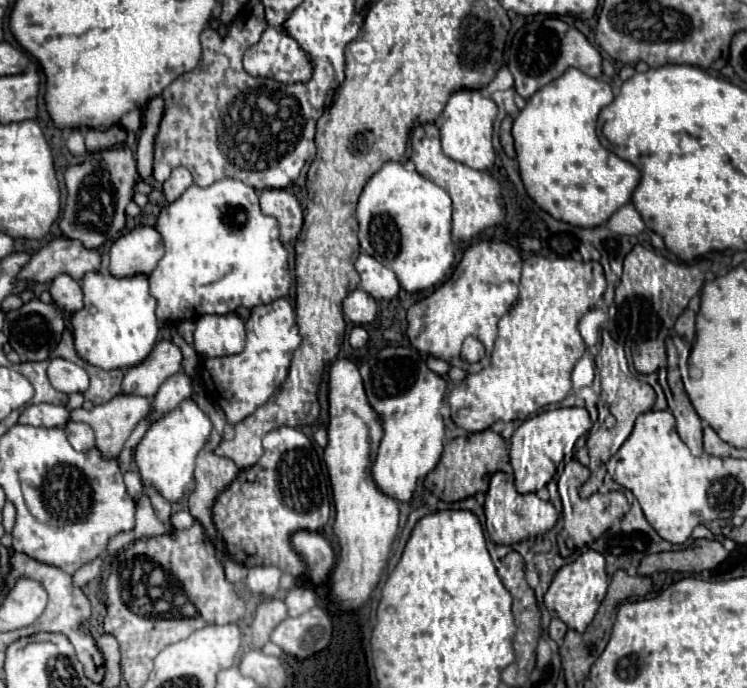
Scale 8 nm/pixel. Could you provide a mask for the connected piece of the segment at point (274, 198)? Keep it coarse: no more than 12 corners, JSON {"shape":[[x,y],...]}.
{"shape":[[264,189],[260,209],[280,223],[282,243],[302,229],[302,207],[284,189]]}

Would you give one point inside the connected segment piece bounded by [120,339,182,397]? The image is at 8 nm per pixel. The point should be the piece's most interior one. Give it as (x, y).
(165, 360)

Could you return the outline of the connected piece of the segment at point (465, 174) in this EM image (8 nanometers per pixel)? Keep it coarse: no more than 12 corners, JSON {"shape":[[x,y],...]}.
{"shape":[[434,123],[412,131],[412,163],[452,197],[452,237],[500,225],[500,185],[442,153]]}

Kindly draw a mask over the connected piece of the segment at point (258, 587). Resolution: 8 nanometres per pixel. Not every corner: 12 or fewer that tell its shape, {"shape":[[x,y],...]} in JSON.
{"shape":[[250,567],[246,589],[276,597],[282,573],[276,567]]}

